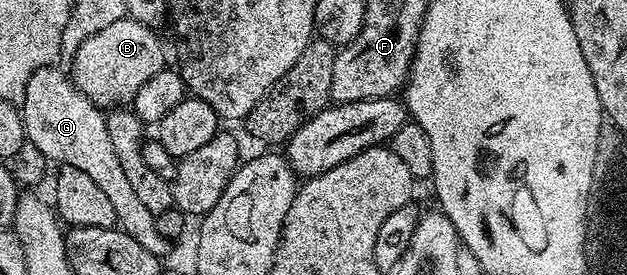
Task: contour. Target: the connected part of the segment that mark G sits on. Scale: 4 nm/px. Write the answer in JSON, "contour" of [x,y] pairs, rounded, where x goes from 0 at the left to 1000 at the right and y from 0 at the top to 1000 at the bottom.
{"contour":[[[85,240],[61,255],[48,269],[41,298],[35,418],[43,520],[61,531],[61,545],[67,545],[85,600],[118,604],[118,618],[134,622],[169,702],[169,720],[175,720],[191,840],[207,851],[207,865],[222,880],[228,905],[239,909],[239,924],[262,938],[271,880],[252,851],[247,782],[230,767],[207,662],[201,662],[201,633],[188,593],[188,560],[182,560],[182,516],[172,484],[167,411],[131,345],[113,287],[104,265],[100,276],[93,251]]]}

